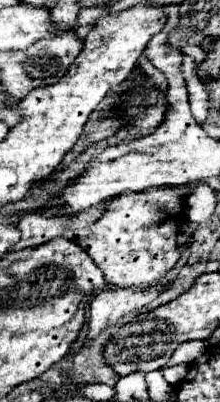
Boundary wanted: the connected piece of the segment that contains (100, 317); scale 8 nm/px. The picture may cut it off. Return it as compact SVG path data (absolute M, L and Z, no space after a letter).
M150 286L150 288L116 288L100 292L90 304L90 332L88 340L94 340L102 330L110 324L116 324L120 318L128 316L132 310L150 304L166 286Z

